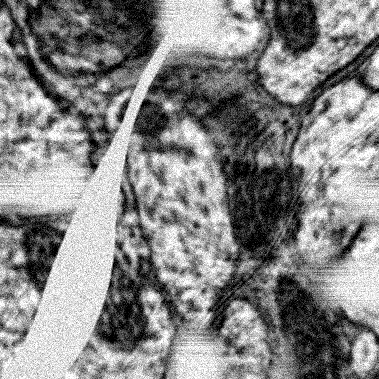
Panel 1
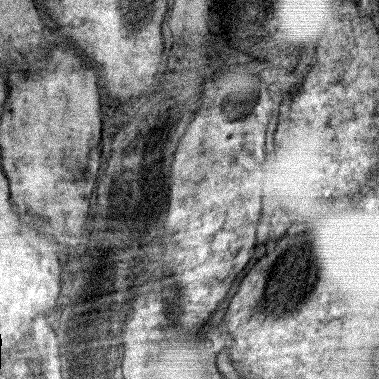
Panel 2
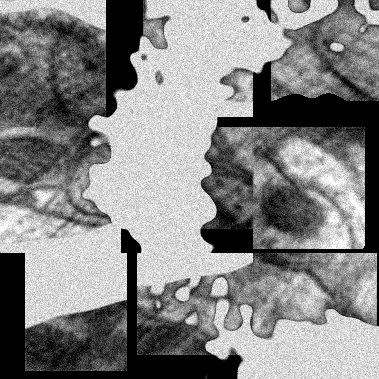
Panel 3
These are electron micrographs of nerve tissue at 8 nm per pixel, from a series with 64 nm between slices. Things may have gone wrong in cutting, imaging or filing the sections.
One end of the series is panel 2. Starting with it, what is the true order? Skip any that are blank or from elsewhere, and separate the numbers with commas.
2, 1, 3

